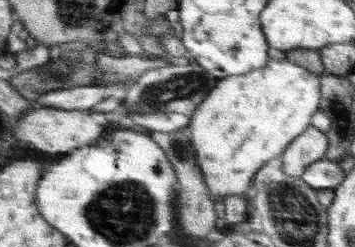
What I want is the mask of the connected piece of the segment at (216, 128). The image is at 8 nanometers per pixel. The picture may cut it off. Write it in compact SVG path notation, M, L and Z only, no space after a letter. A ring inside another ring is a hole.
M269 58L263 67L218 80L215 87L203 97L190 116L187 129L213 203L215 198L225 199L229 194L248 195L254 173L270 159L282 154L310 126L313 115L320 110L321 76L294 61Z

